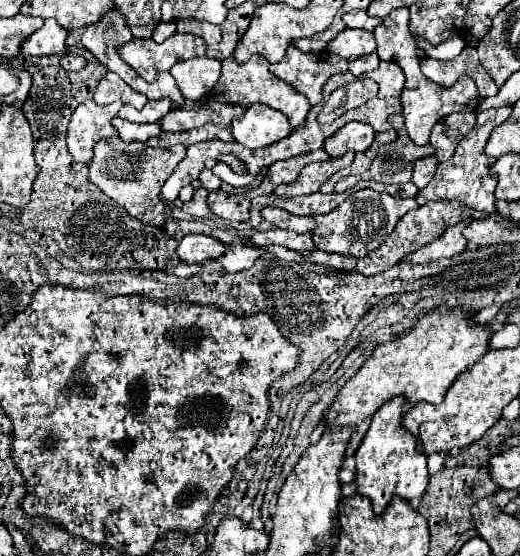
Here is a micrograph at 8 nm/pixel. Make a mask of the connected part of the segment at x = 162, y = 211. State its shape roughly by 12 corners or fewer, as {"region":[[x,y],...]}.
{"region":[[96,143],[90,183],[144,225],[174,205],[160,187],[186,147]]}

